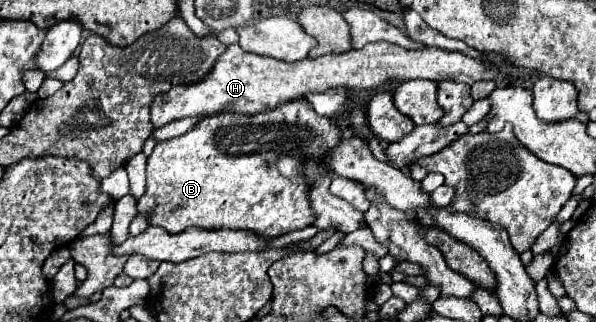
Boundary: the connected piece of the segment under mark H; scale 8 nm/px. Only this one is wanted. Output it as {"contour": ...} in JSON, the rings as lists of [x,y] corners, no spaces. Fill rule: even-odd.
{"contour":[[[372,42],[364,48],[348,50],[342,54],[324,54],[318,58],[304,58],[298,62],[274,60],[258,54],[244,52],[238,44],[230,44],[226,52],[218,58],[212,72],[198,84],[176,86],[166,94],[160,94],[152,104],[152,124],[160,128],[182,116],[202,116],[218,112],[240,112],[258,114],[270,110],[282,102],[302,98],[306,92],[320,92],[328,88],[348,86],[358,90],[378,88],[386,82],[404,82],[412,78],[426,80],[454,80],[464,84],[474,84],[478,80],[496,80],[500,70],[496,64],[484,64],[478,58],[470,58],[462,52],[452,52],[444,48],[418,48],[406,50],[390,42]]]}

